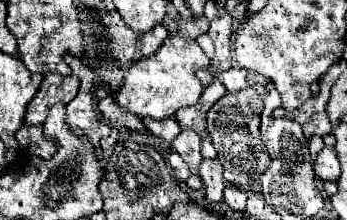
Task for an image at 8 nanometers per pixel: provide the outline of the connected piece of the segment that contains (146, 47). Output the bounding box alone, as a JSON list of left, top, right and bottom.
[141,25,167,57]

